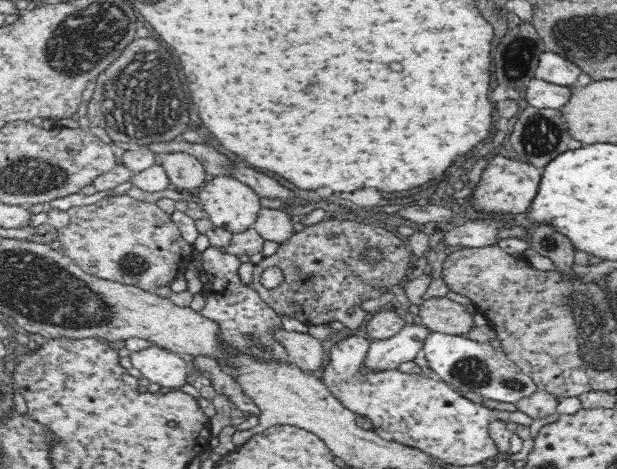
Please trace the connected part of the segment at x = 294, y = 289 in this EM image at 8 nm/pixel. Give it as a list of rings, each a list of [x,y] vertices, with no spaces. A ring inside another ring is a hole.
[[[328,216],[323,221],[304,227],[301,231],[296,231],[288,240],[281,242],[276,252],[269,257],[264,257],[253,266],[253,287],[260,300],[271,306],[280,316],[290,316],[305,325],[328,324],[329,322],[340,321],[344,323],[346,329],[355,329],[366,320],[367,312],[360,310],[360,304],[370,298],[378,298],[382,291],[380,288],[388,288],[394,284],[400,283],[408,273],[410,252],[402,238],[394,235],[391,231],[381,227],[372,227],[365,223],[360,223],[359,219],[353,217]],[[375,246],[383,252],[383,261],[377,265],[368,265],[358,259],[358,254],[364,248]],[[278,266],[280,268],[283,280],[275,288],[266,288],[260,284],[260,274],[270,268]],[[354,306],[354,313],[348,314],[348,308]]]

